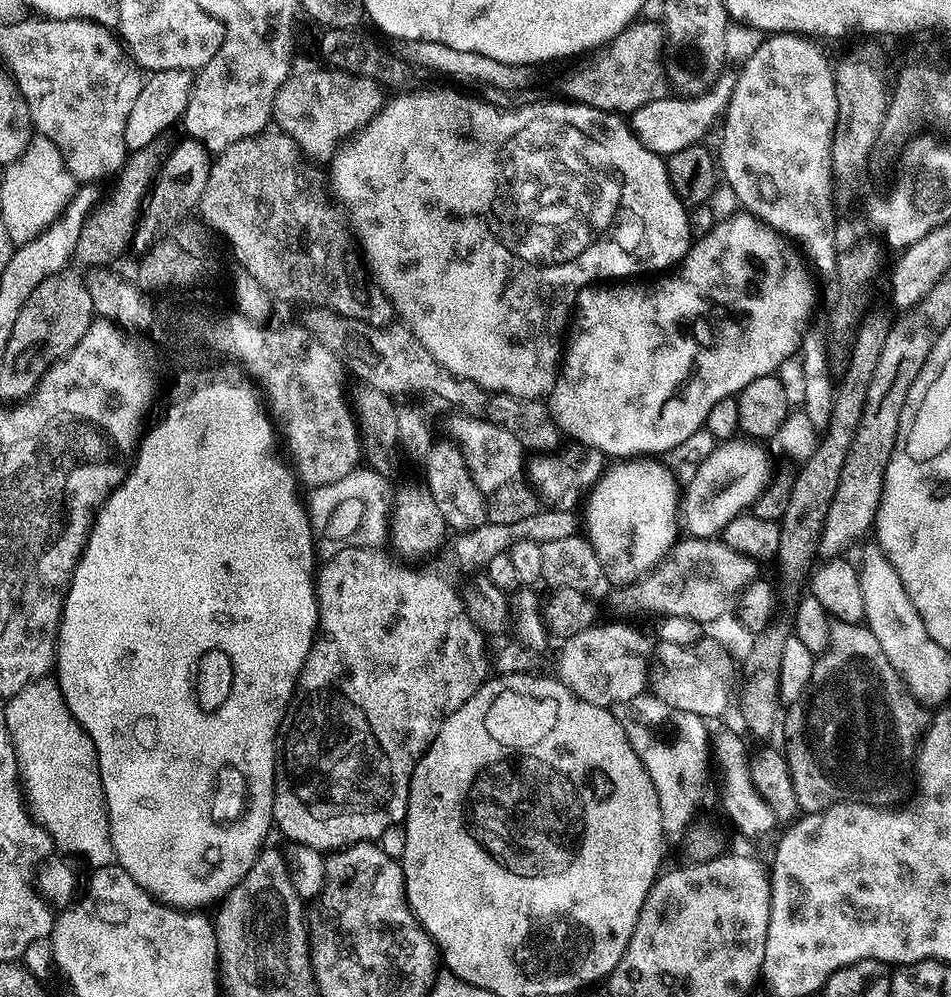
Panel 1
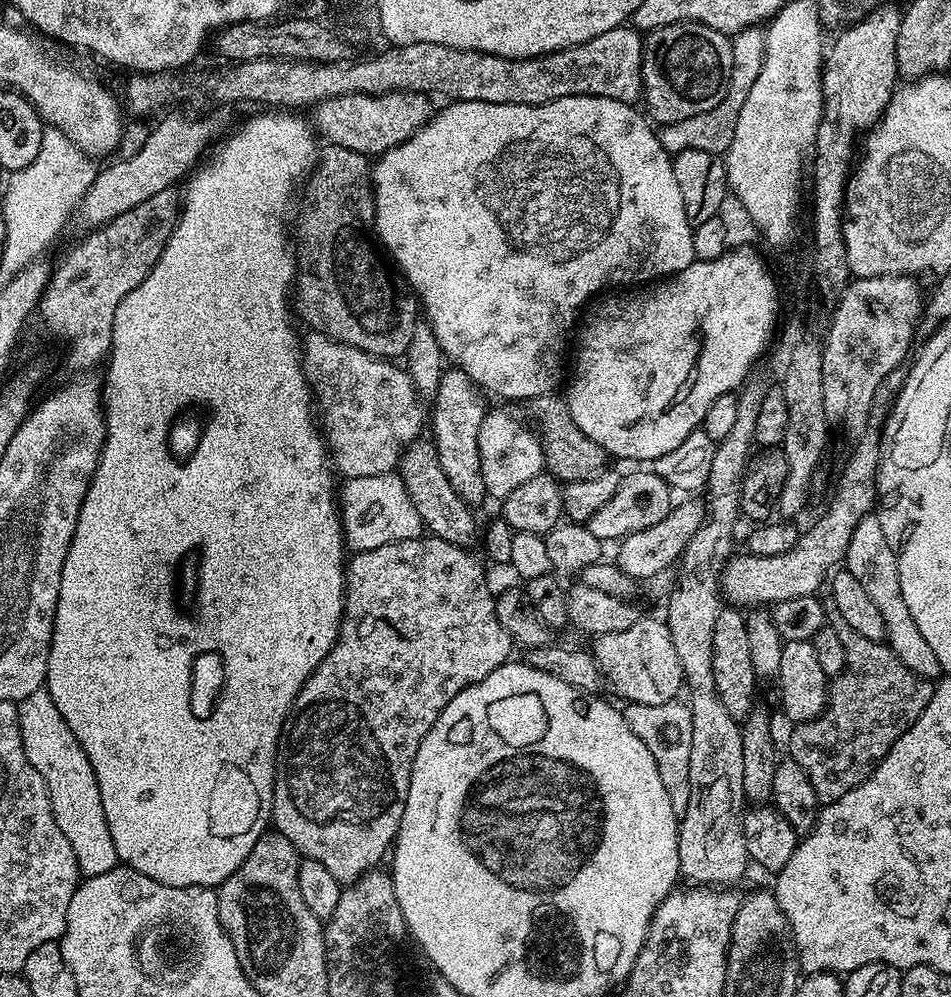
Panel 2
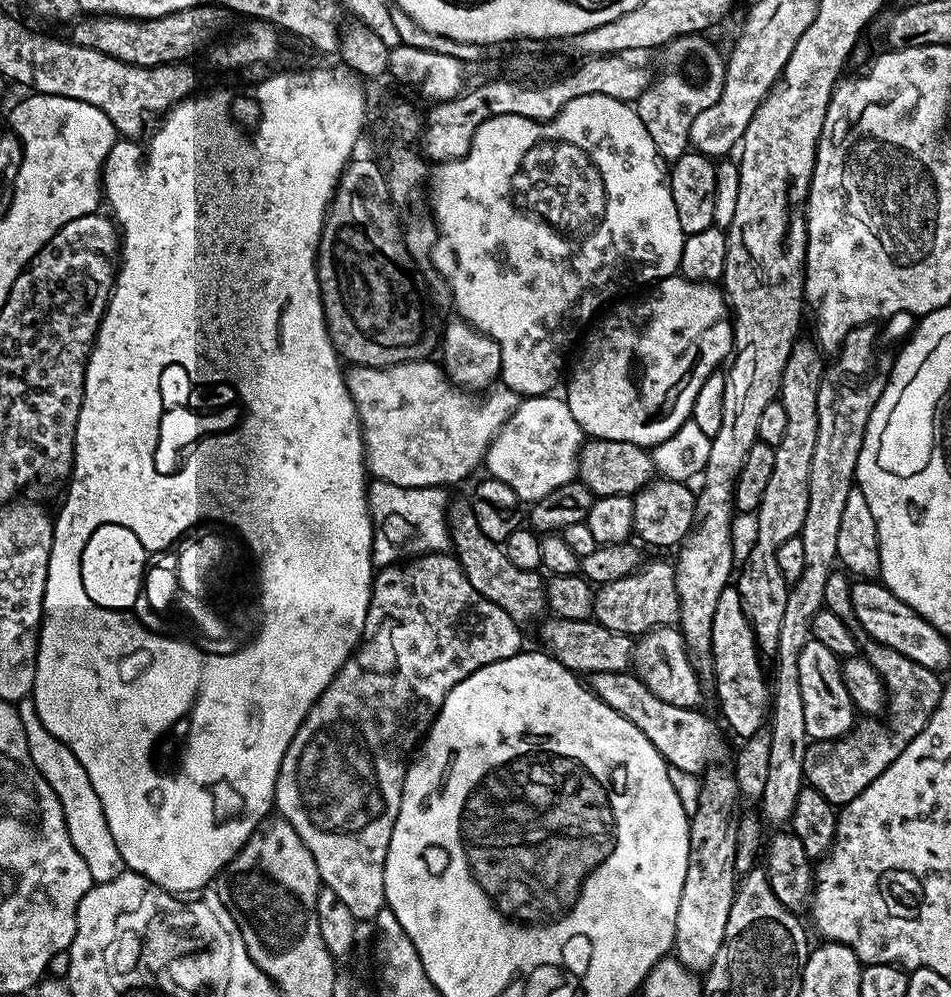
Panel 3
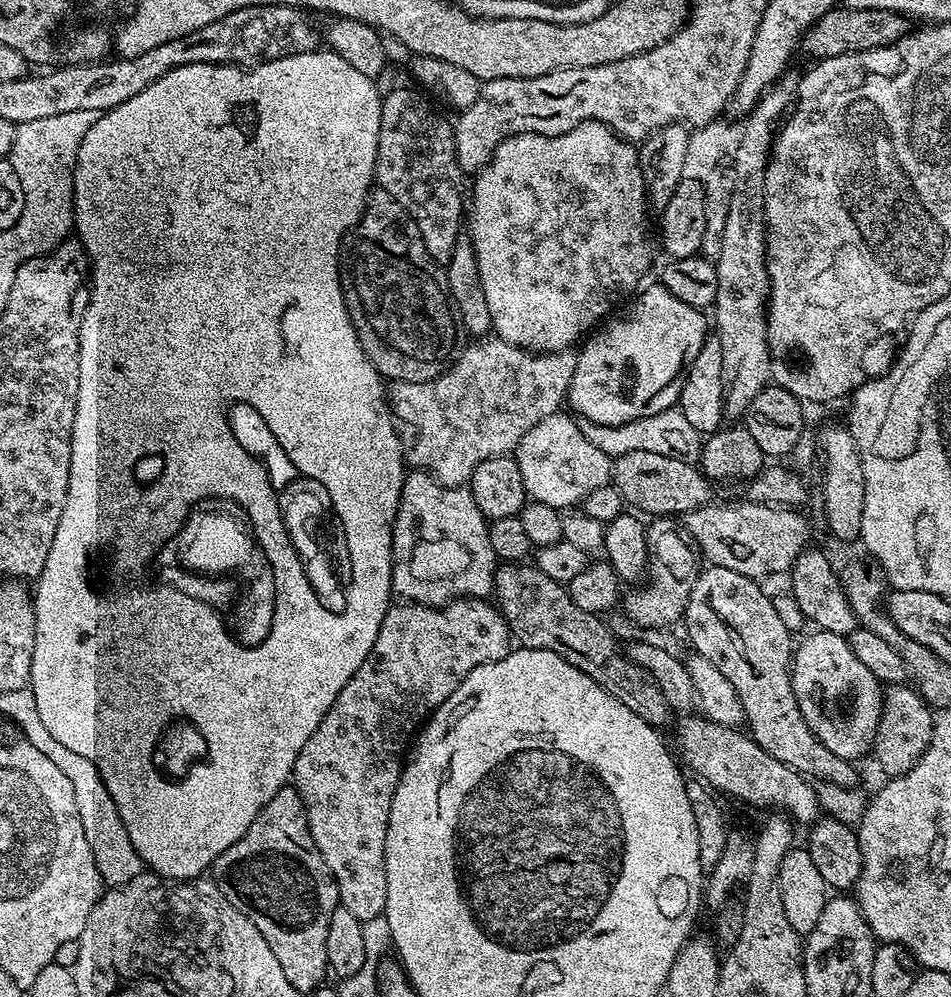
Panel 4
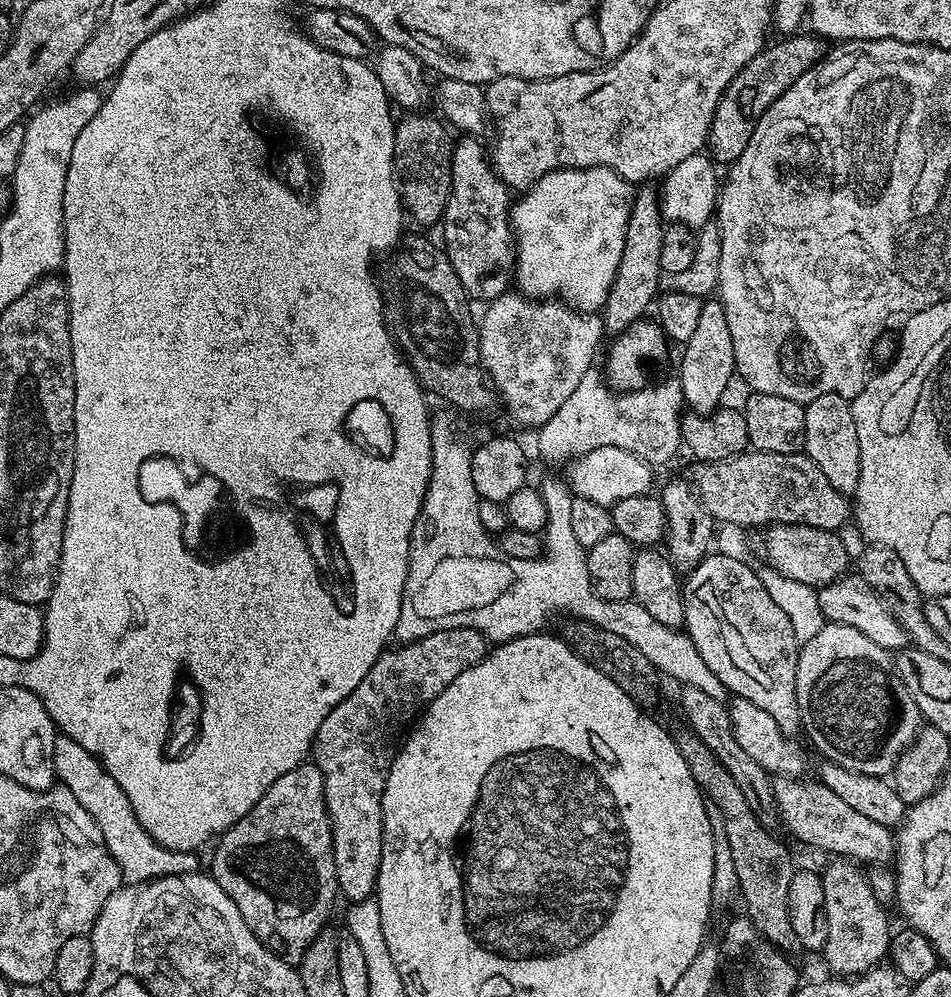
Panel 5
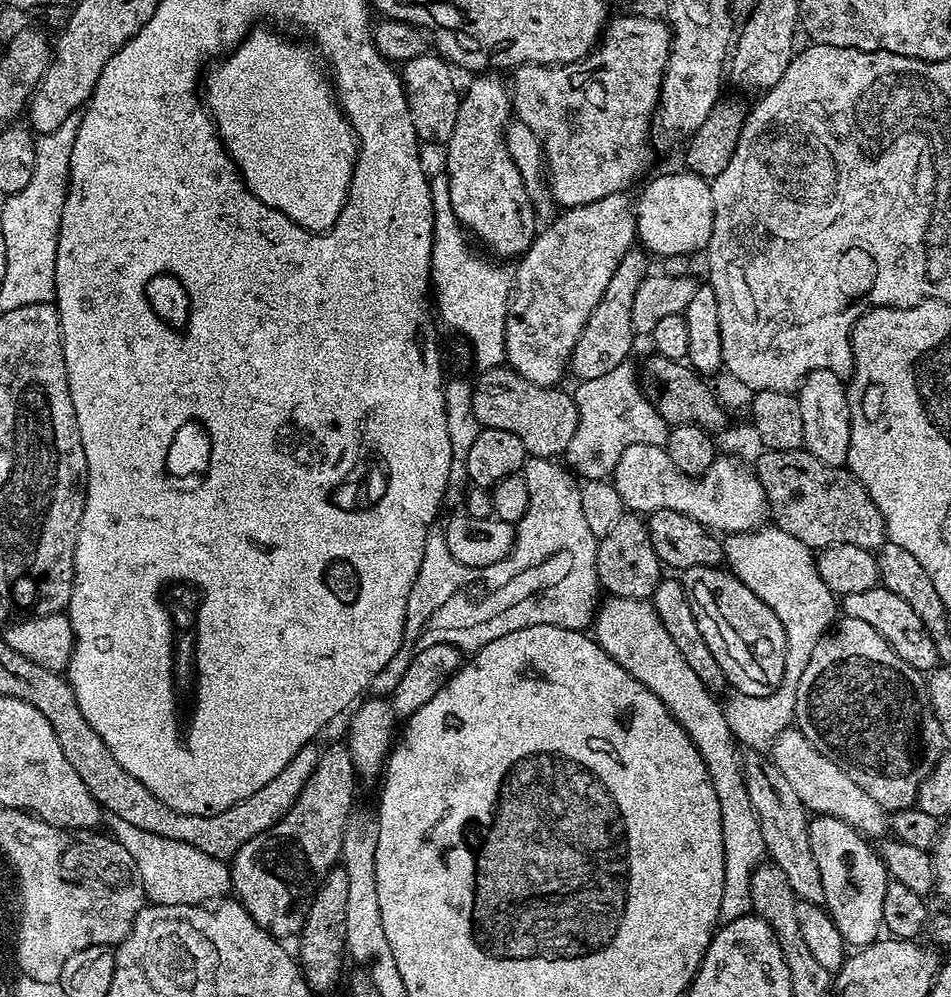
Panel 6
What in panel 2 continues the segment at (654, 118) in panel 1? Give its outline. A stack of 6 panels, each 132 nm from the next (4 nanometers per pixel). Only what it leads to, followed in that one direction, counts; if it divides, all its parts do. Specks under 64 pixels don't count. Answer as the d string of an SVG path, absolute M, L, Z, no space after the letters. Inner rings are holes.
M757 26L735 33L732 41L732 77L726 98L714 106L714 110L706 110L702 114L694 114L694 118L682 118L682 122L663 125L659 129L660 145L670 154L682 150L706 150L723 154L728 151L734 138L734 126L738 122L738 114L742 110L742 102L746 102L746 94L750 94L750 86L754 86L754 78L758 78L758 70L762 70L764 57L765 29Z

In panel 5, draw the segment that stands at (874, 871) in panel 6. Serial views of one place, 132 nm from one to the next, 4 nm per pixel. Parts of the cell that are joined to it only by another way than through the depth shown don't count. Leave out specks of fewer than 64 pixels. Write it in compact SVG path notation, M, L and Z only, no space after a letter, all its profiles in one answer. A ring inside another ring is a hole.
M836 858L828 869L823 869L824 913L826 914L826 942L822 957L828 963L829 973L840 978L860 976L877 967L887 957L890 927L885 905L874 898L868 877L853 861Z

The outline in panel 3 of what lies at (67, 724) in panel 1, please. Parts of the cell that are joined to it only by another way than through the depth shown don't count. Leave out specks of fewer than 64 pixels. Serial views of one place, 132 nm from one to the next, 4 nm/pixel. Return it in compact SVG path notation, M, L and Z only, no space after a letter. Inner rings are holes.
M31 698L19 701L18 707L22 726L26 730L26 746L30 746L30 758L46 782L50 782L58 802L62 802L66 828L70 830L70 842L74 842L74 850L82 854L86 867L90 869L90 878L98 884L118 878L125 871L124 859L122 854L118 854L114 834L110 834L110 826L106 824L102 802L98 802L98 794L94 794L94 786L90 786L90 778L82 762L74 758L74 750L70 750L70 746L66 746L57 736L50 734L46 726L42 726L42 718L38 718L38 710Z

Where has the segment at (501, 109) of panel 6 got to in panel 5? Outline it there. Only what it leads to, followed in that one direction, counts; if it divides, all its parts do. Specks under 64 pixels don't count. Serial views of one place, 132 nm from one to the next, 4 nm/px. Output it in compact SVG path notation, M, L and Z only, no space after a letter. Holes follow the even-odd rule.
M467 134L459 139L452 144L452 181L442 219L442 247L469 297L491 302L509 291L514 280L516 246L510 215L514 196L492 169L489 153L479 144L481 141Z

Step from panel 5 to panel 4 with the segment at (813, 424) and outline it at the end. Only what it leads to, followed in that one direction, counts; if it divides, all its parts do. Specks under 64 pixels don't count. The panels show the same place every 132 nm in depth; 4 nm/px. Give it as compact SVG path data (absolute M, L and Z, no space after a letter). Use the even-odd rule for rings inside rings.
M832 424L820 436L820 452L824 455L824 514L828 518L828 528L840 540L856 540L862 530L862 506L866 506L866 478L862 474L862 458L858 446L854 442L851 431L847 427Z

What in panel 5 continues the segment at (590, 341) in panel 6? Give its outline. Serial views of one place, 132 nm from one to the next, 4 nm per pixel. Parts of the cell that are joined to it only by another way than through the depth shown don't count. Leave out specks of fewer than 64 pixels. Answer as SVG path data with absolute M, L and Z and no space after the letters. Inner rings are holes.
M652 182L641 183L632 198L630 218L626 222L626 242L622 246L622 262L618 264L614 286L610 288L602 309L604 330L608 334L625 332L635 320L641 319L647 313L644 312L647 308L649 311L653 307L661 291L662 234L666 221L662 211L662 192L654 185Z

